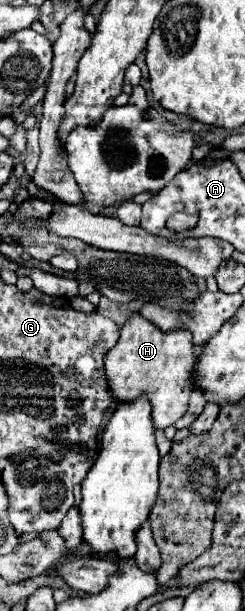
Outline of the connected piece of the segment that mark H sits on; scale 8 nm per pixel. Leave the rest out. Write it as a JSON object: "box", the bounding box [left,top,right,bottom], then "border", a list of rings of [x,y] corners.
{"box":[104,313,196,429],"border":[[[134,313],[120,331],[118,343],[108,351],[104,359],[110,391],[116,401],[132,401],[140,393],[148,393],[152,403],[154,427],[166,429],[174,425],[188,409],[188,397],[194,389],[192,371],[196,367],[196,353],[192,333],[188,329],[162,331],[156,323]]]}

